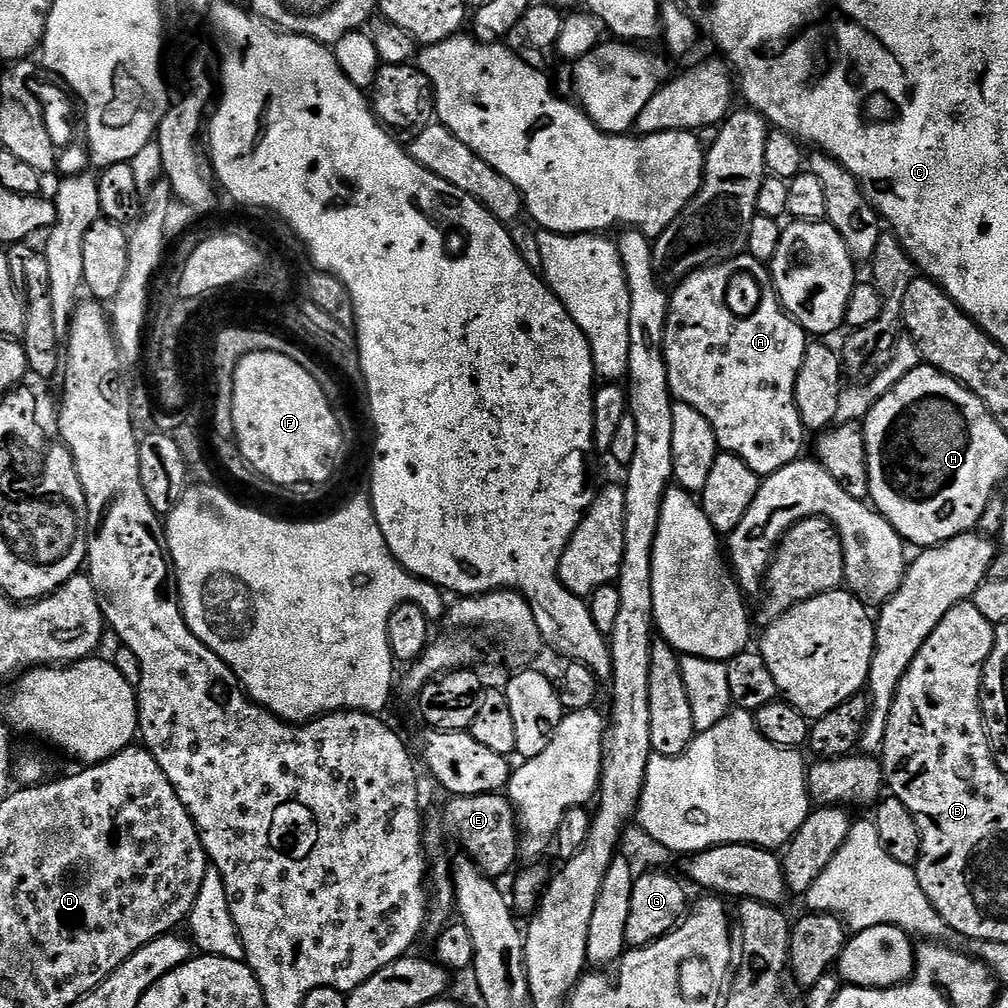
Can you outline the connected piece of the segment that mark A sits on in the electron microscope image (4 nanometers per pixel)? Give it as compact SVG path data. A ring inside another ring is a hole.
M747 254L735 256L732 260L723 260L721 264L709 264L707 268L700 268L697 272L691 272L685 280L681 280L679 284L675 285L674 291L671 293L666 334L664 335L664 357L666 358L668 381L673 397L679 403L694 406L694 410L698 410L698 414L702 414L702 418L706 418L706 422L710 422L710 426L716 435L717 445L723 451L742 458L742 462L746 462L746 466L750 466L750 470L754 470L762 478L771 476L782 466L793 464L796 460L801 459L800 447L804 444L806 429L798 414L798 406L794 398L794 386L798 378L798 370L802 366L802 358L806 354L809 343L810 337L805 332L804 327L797 320L792 319L777 300L776 288L772 285L772 273L766 267L765 261L756 260L753 256Z

